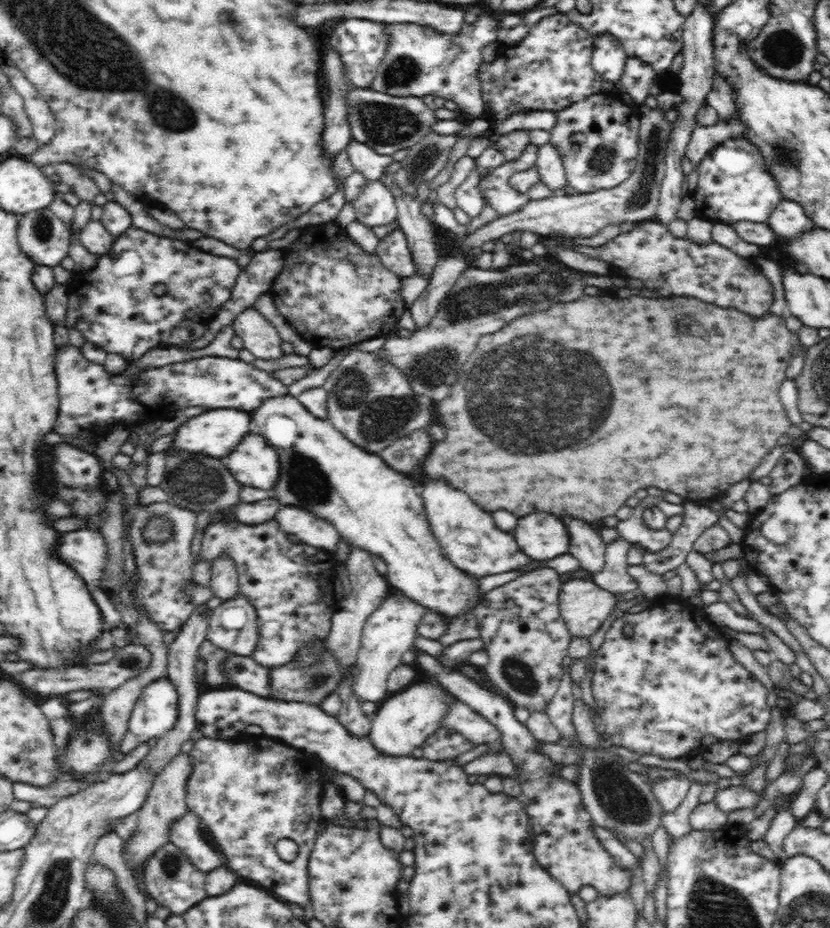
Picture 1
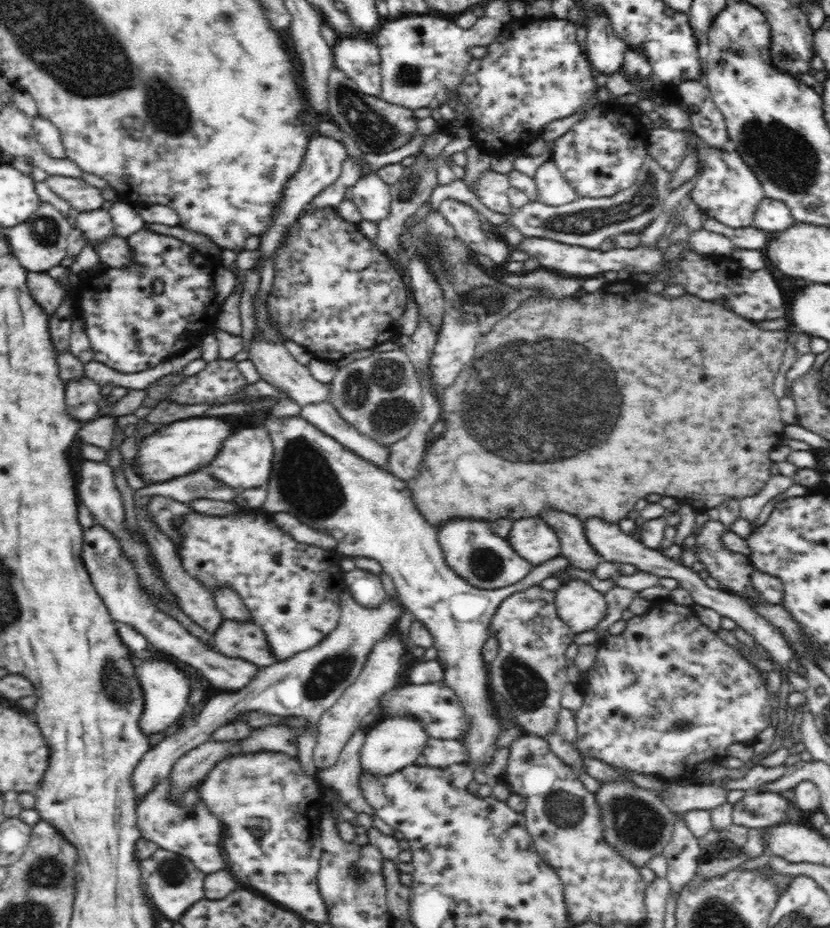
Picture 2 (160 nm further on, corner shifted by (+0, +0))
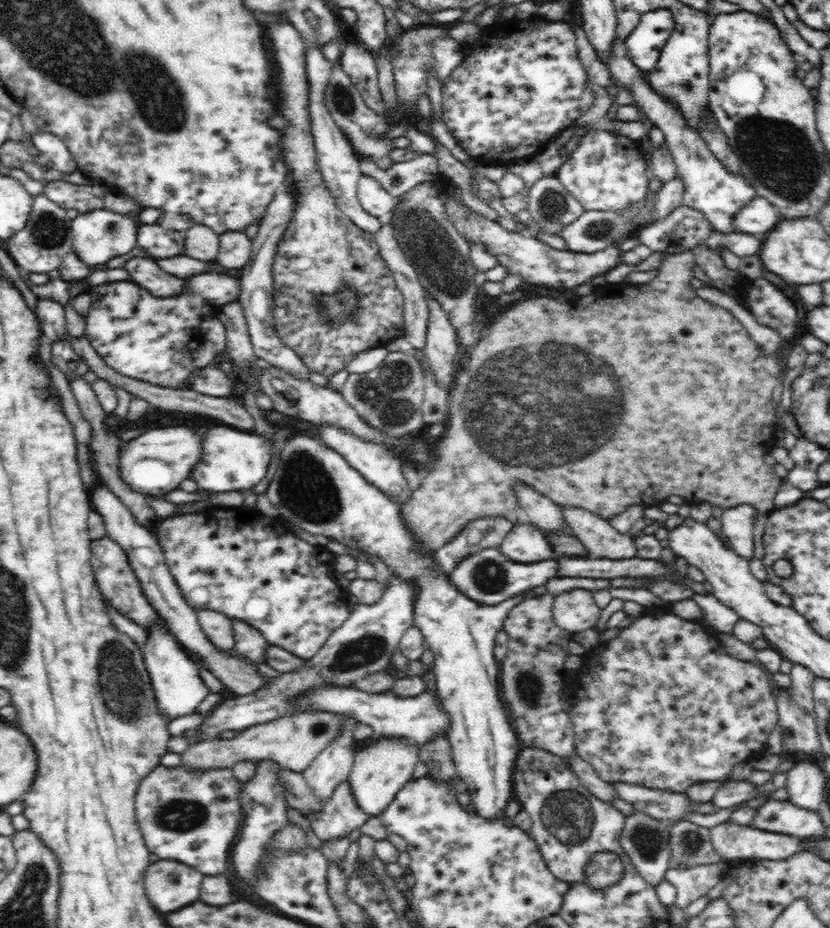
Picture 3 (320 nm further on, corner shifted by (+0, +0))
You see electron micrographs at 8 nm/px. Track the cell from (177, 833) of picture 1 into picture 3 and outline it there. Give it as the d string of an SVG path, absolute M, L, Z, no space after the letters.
M159 765L146 778L140 781L135 796L136 819L143 839L150 853L160 859L178 860L188 866L194 866L206 876L226 874L228 872L228 852L236 843L242 826L242 805L240 805L240 786L242 783L232 773L231 767L220 769L188 769Z

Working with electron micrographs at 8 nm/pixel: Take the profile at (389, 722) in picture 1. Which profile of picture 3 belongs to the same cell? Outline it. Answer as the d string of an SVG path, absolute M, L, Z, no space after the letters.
M379 736L359 746L347 781L358 808L370 817L378 817L390 805L396 794L411 780L414 766L419 761L418 744L402 736Z

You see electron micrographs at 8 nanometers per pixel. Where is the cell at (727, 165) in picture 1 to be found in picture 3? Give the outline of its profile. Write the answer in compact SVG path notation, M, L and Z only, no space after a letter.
M618 36L614 40L611 56L606 65L616 81L616 86L632 91L637 106L647 115L652 125L658 127L666 137L666 146L676 163L676 176L680 177L684 183L683 204L699 211L718 232L736 232L735 214L757 197L754 187L747 183L742 174L728 172L723 163L715 157L715 154L712 154L700 134L688 125L688 120L680 113L680 109L656 93L651 75L642 74L643 72L628 58L625 39Z

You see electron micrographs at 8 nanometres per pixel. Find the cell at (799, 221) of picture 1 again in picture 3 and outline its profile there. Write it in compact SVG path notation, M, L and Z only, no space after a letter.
M756 197L735 214L735 230L748 234L766 234L782 220L782 215L768 200Z

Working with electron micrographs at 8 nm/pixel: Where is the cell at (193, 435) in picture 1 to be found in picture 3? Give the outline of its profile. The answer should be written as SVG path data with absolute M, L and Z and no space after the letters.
M176 426L176 428L148 429L140 436L133 437L125 442L119 450L119 475L134 491L145 494L150 498L163 497L168 492L176 489L182 480L190 478L191 468L203 457L203 446L200 436L188 426Z

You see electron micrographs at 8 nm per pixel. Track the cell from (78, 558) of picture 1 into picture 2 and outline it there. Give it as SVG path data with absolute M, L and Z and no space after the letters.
M94 524L84 530L82 559L85 570L89 573L89 578L104 605L108 608L112 619L117 623L133 626L147 638L151 649L163 651L186 662L196 668L210 685L226 688L228 692L246 688L249 682L252 682L252 678L258 674L260 665L252 664L241 658L232 658L209 648L198 637L194 637L184 629L178 620L161 612L140 585L134 566L121 550L114 535L102 526Z

